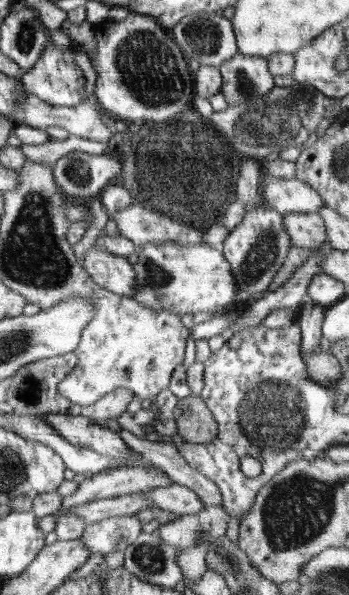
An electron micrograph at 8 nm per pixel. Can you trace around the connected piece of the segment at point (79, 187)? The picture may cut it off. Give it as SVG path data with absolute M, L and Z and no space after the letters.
M82 151L66 153L53 165L53 176L62 193L71 200L82 201L86 197L99 196L105 187L112 183L112 179L120 174L121 163L108 153L99 155L88 154Z

